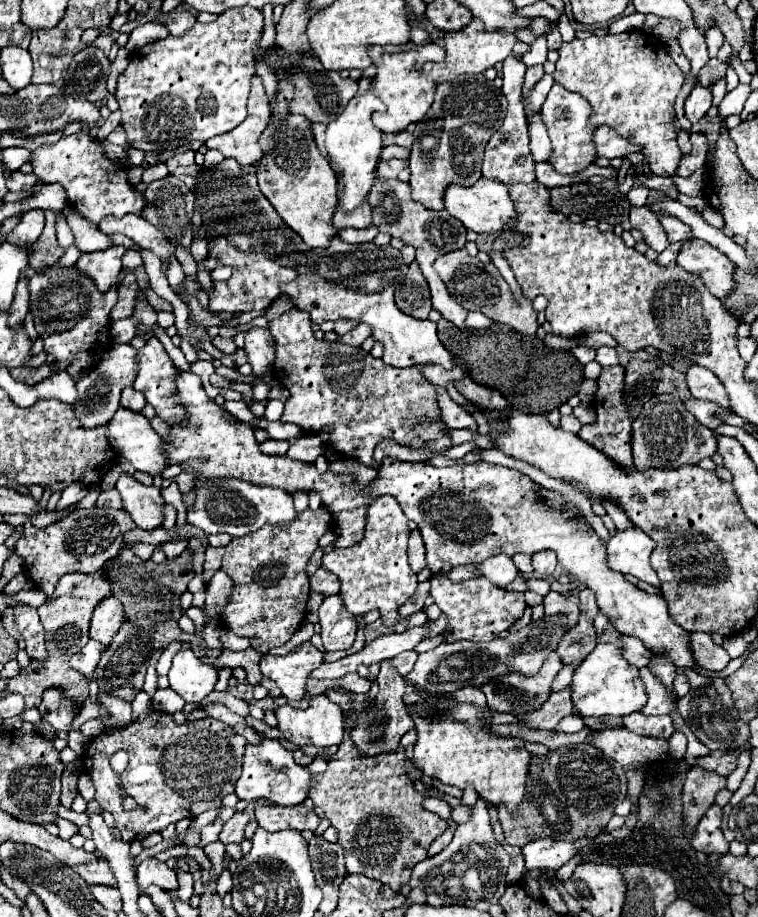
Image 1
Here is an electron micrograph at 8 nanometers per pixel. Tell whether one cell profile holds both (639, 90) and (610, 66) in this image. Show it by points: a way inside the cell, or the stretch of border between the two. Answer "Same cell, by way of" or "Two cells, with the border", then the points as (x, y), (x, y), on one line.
Same cell, by way of (636, 77)

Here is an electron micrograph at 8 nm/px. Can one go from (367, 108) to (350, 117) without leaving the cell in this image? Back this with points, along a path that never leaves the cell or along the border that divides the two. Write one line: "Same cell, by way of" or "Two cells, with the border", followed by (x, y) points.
Same cell, by way of (358, 115)

